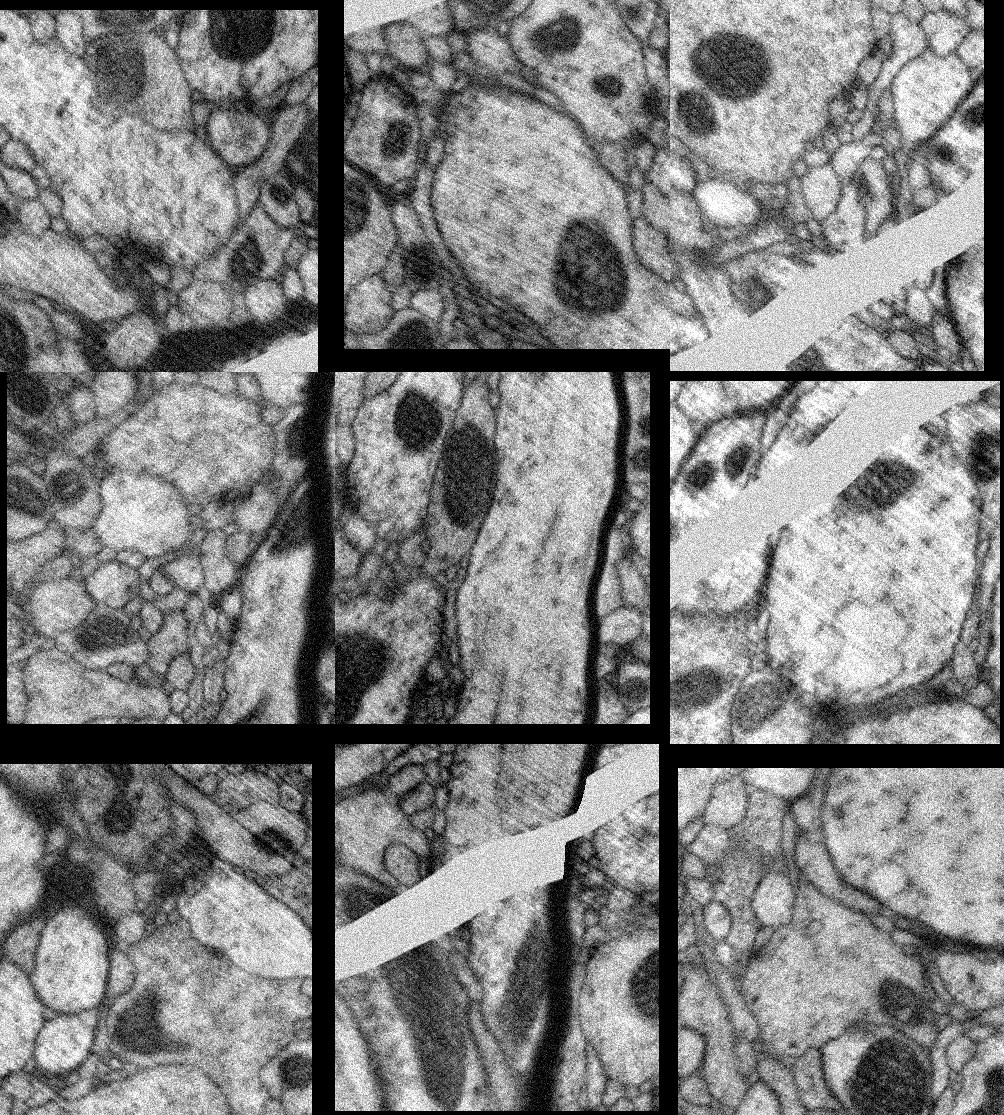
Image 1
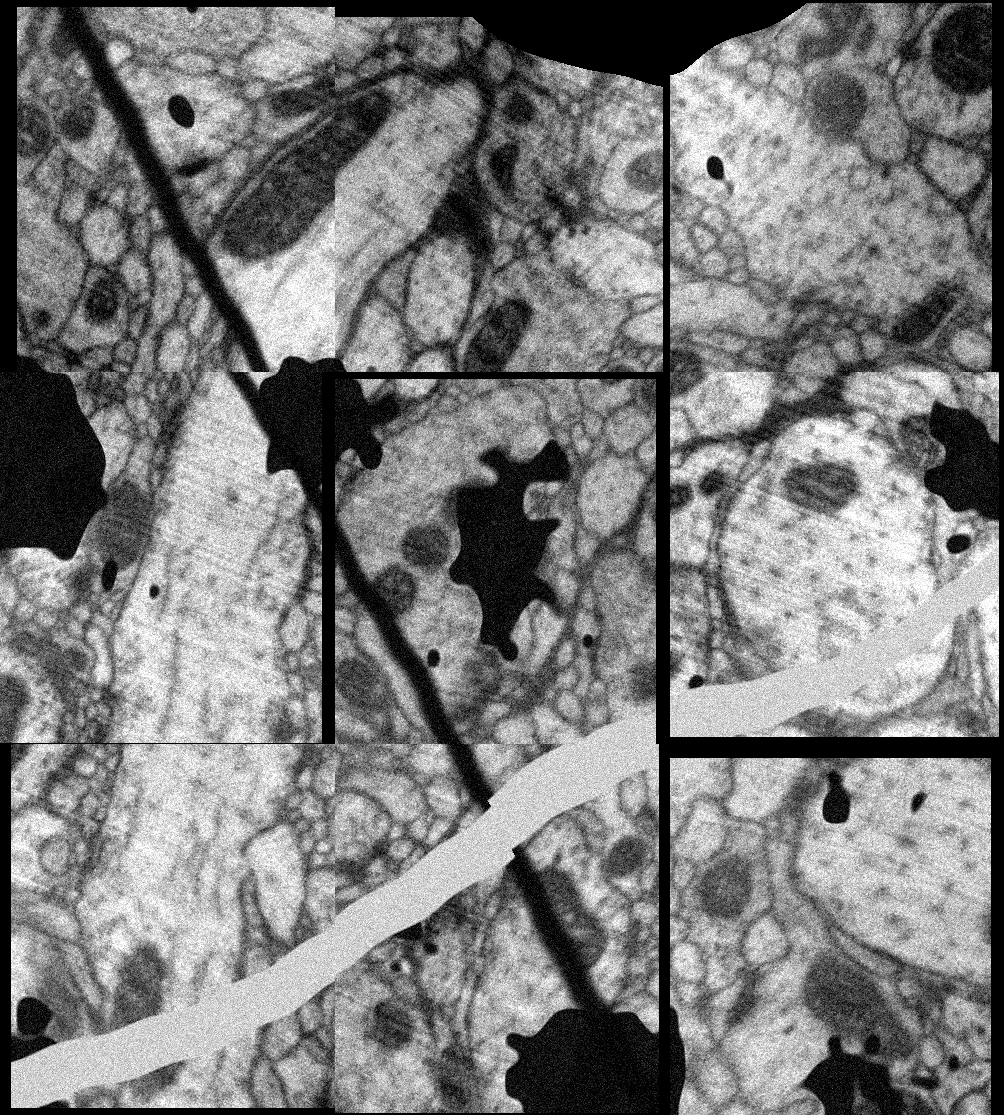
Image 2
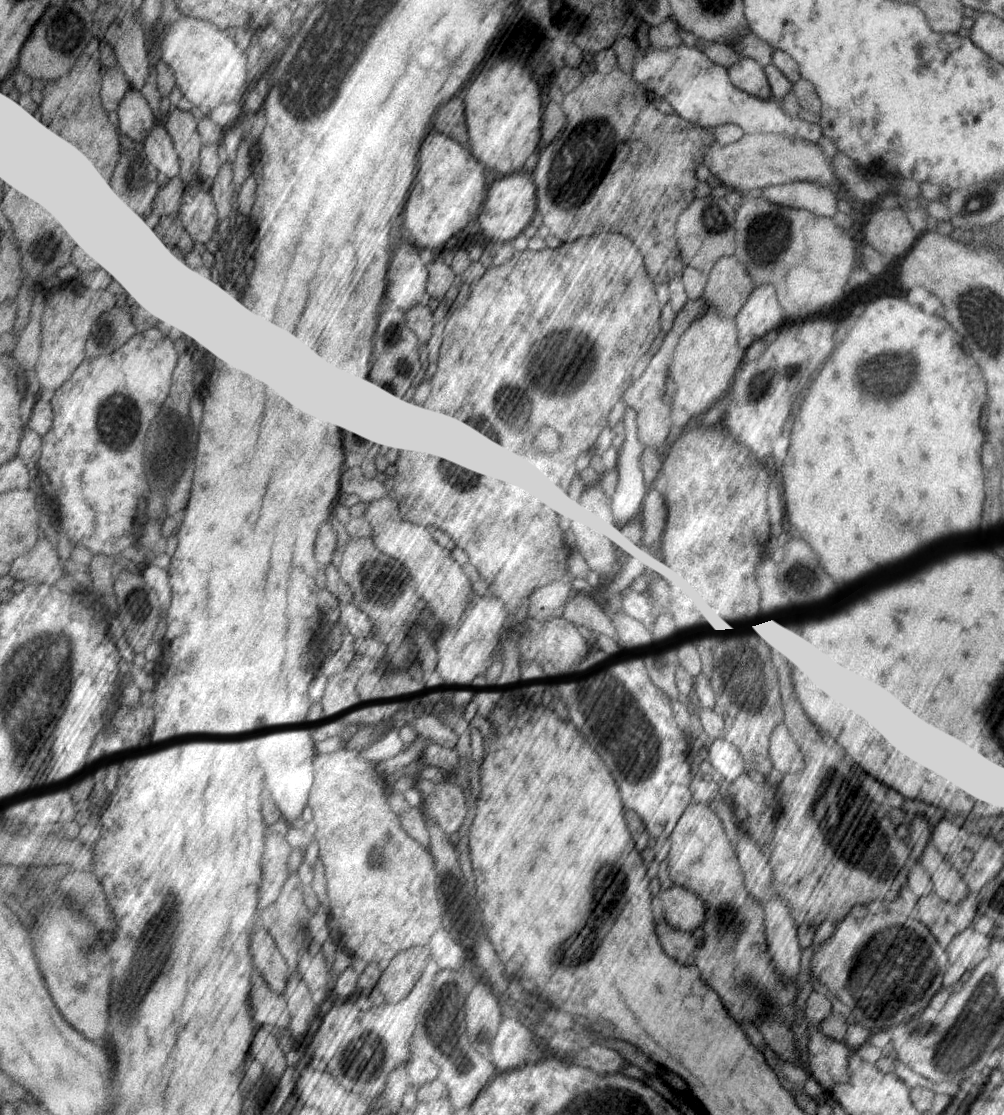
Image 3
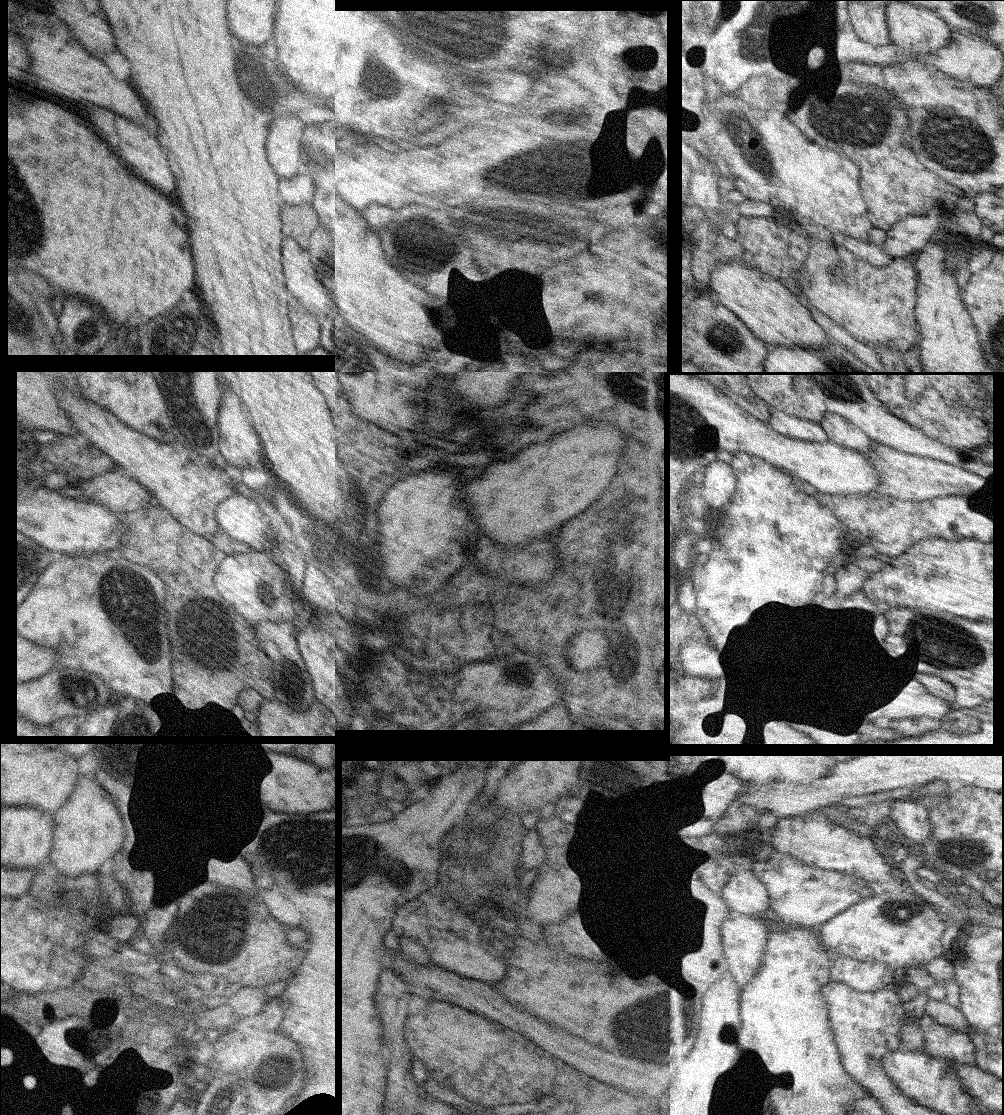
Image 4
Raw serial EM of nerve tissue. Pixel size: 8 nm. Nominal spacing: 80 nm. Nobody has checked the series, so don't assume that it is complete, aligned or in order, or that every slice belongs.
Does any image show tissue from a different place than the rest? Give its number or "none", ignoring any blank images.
4

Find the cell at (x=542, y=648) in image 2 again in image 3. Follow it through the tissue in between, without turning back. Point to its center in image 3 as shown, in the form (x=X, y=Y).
(x=630, y=500)

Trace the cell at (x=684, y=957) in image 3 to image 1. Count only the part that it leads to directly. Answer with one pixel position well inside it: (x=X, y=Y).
(x=650, y=245)

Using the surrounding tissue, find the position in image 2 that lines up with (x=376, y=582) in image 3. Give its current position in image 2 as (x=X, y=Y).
(x=359, y=678)

